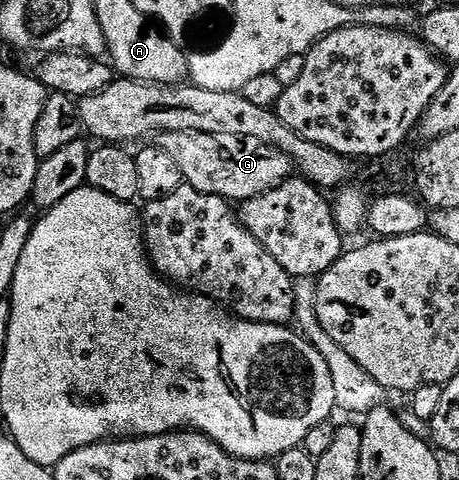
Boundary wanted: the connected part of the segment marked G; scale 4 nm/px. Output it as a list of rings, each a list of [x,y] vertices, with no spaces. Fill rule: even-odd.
[[[197,130],[160,132],[154,137],[154,147],[165,150],[177,162],[183,183],[190,188],[213,194],[228,202],[257,198],[281,182],[292,179],[293,165],[280,148],[270,148],[257,138],[241,138],[237,134],[197,134]]]

